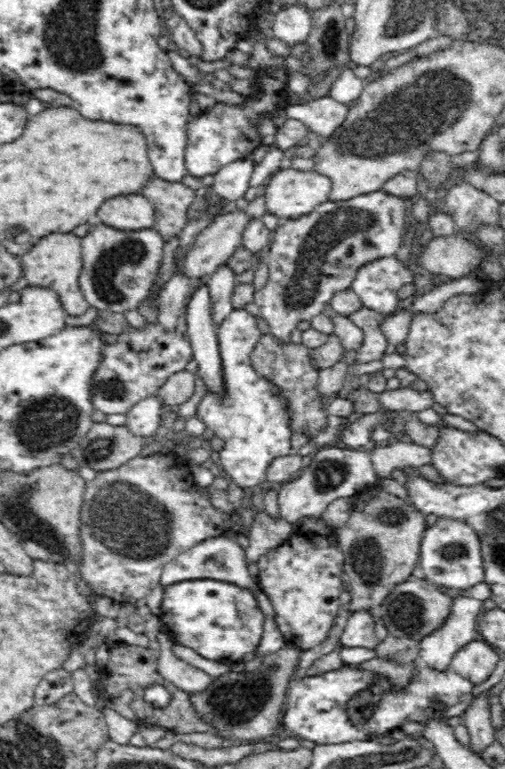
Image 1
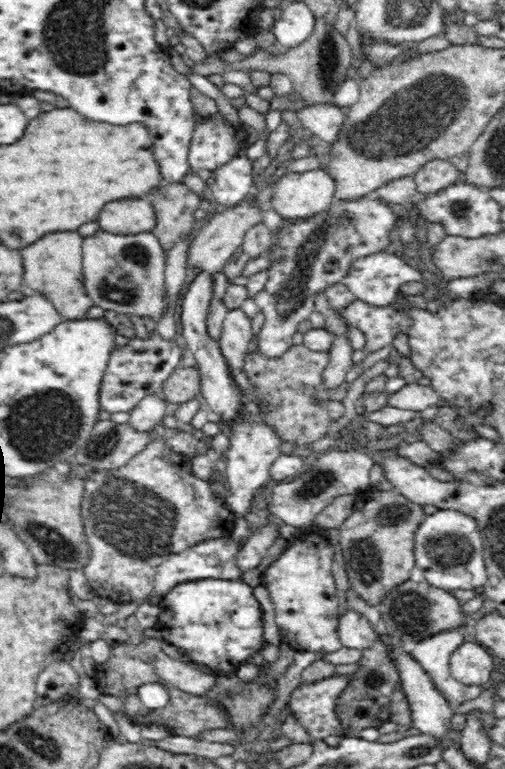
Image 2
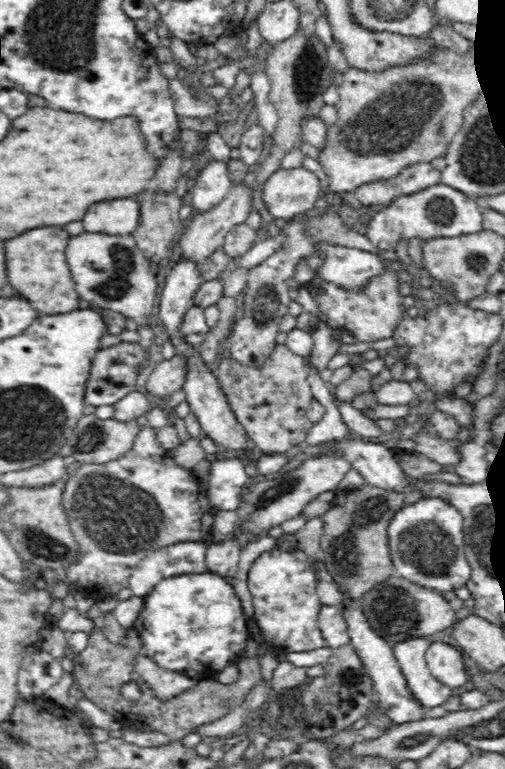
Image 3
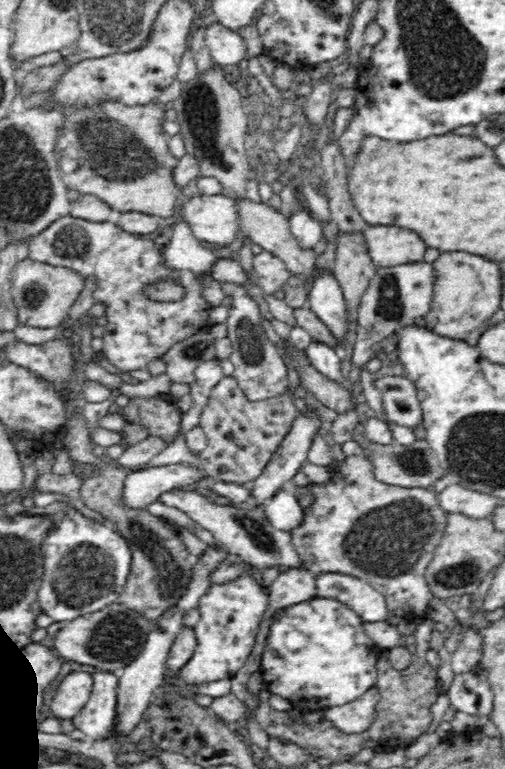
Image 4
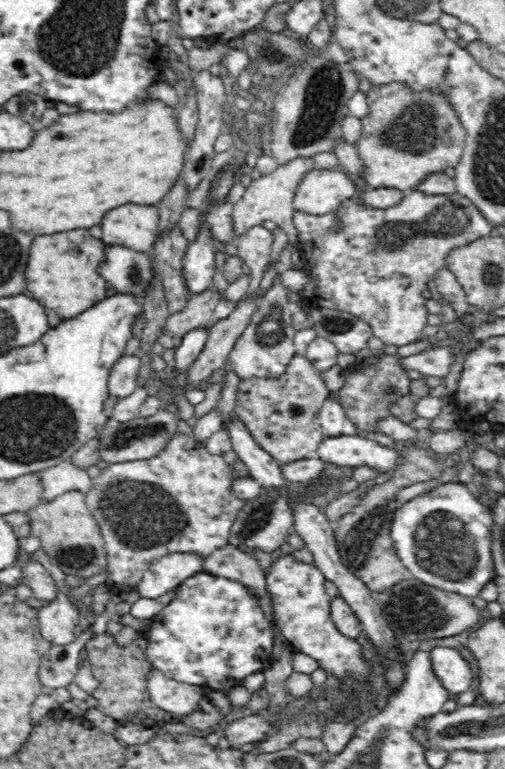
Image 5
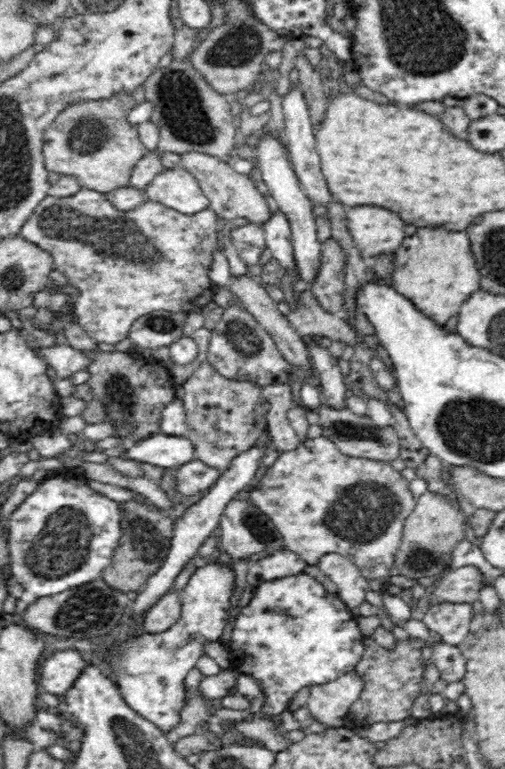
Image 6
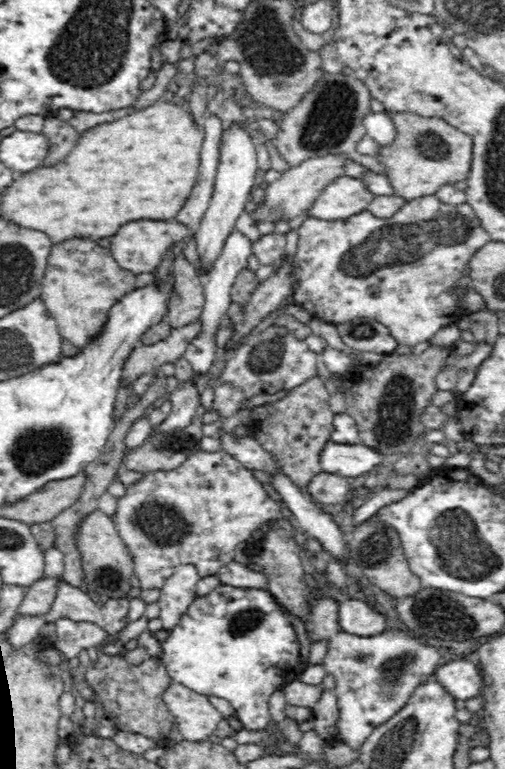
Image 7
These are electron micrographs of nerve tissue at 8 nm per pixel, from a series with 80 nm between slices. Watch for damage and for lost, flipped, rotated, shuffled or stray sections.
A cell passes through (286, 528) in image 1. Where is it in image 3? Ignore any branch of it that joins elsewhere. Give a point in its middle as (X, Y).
(223, 559)

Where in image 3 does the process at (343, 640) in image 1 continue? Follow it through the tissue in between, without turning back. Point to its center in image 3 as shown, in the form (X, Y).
(333, 625)

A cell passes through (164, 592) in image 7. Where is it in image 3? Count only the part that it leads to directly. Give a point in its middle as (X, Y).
(189, 558)

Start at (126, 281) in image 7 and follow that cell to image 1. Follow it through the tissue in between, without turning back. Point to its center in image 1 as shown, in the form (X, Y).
(55, 263)

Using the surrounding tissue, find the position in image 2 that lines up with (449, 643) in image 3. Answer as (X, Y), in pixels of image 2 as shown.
(468, 645)

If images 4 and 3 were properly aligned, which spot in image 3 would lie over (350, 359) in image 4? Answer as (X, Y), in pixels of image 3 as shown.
(158, 332)

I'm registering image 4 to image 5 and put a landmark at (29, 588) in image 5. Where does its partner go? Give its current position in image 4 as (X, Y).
(500, 610)

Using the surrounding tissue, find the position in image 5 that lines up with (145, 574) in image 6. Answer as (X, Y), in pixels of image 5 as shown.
(359, 574)

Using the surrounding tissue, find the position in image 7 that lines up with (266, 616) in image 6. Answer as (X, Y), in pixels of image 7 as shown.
(260, 626)

